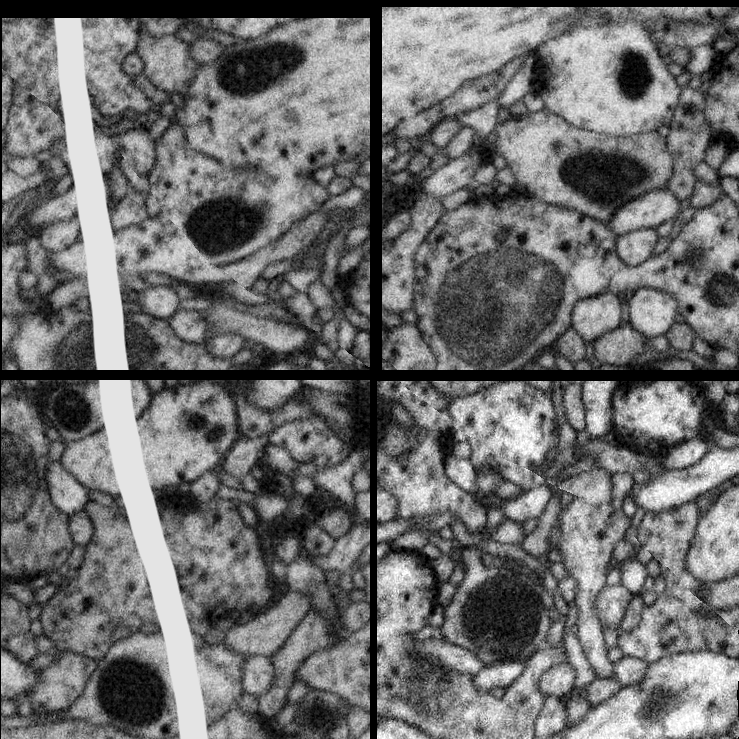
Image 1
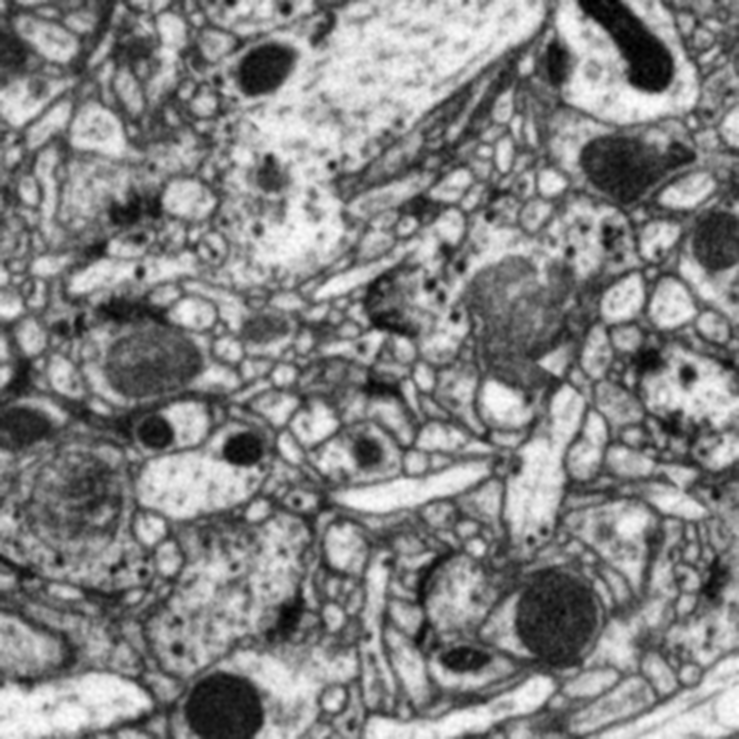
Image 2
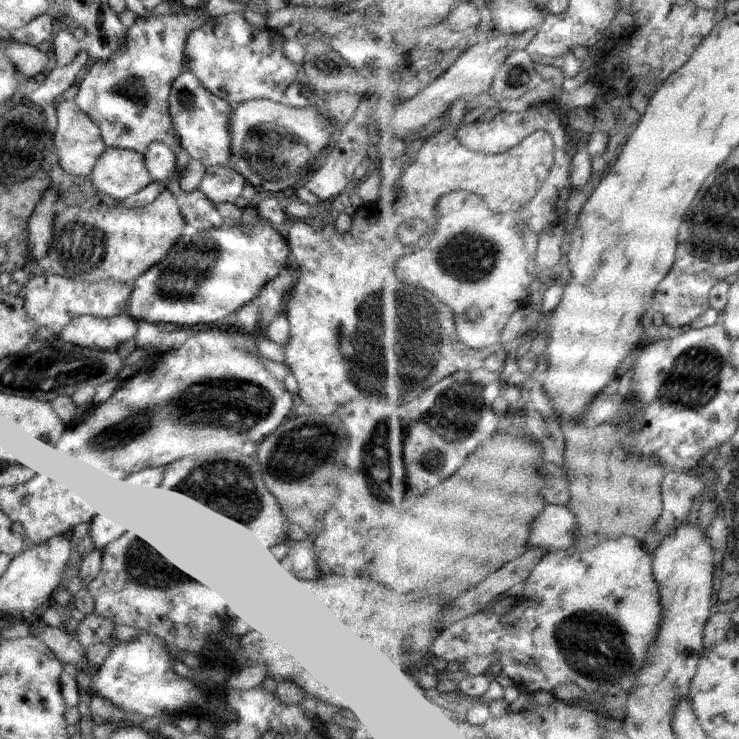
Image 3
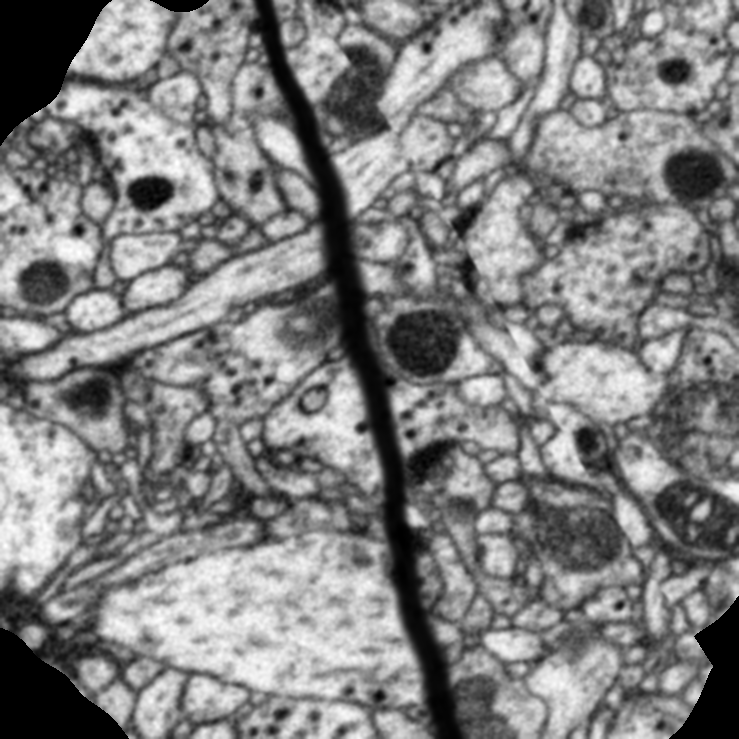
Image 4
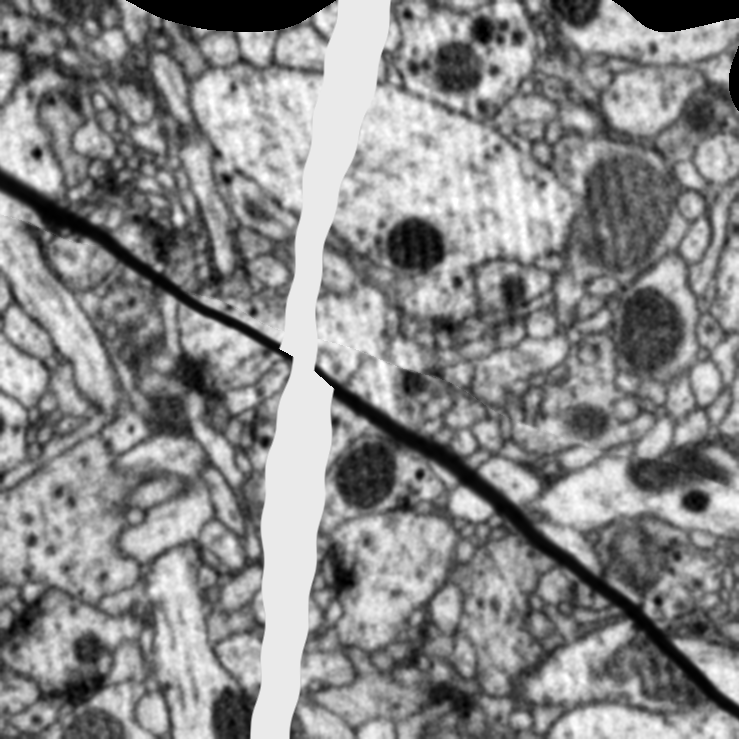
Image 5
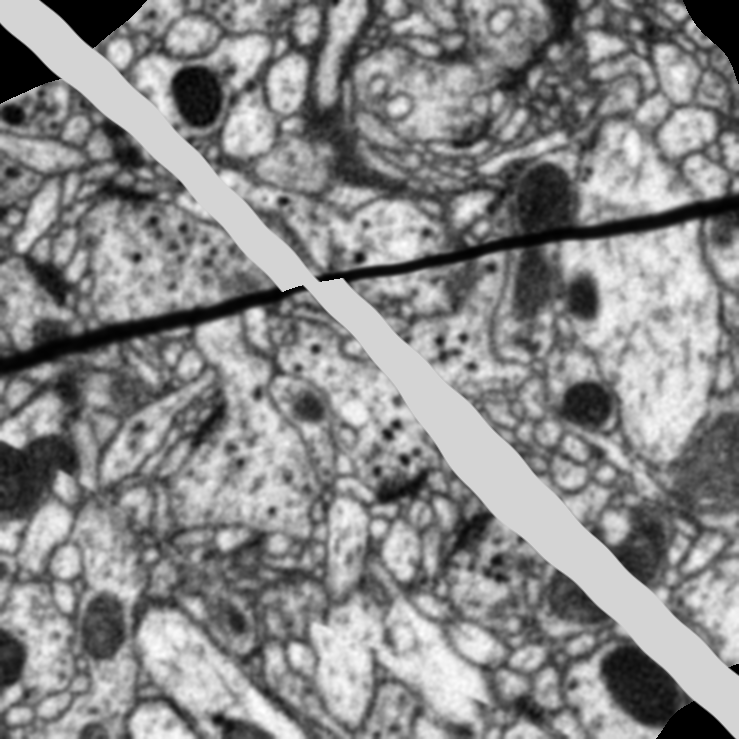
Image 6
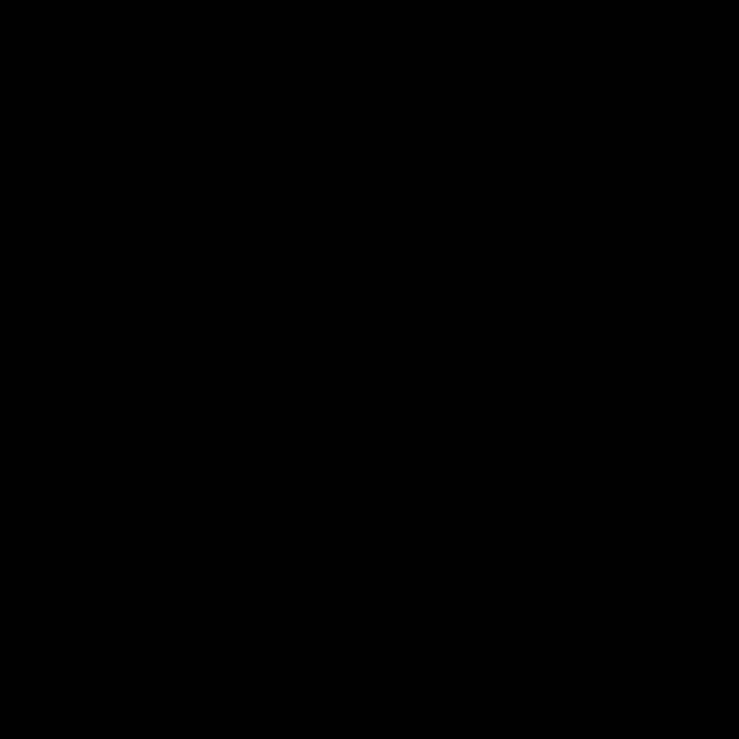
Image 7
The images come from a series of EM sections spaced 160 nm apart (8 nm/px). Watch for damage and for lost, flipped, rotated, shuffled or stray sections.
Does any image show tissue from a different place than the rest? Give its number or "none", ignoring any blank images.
3

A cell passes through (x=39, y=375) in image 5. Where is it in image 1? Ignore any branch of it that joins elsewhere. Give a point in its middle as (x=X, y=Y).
(x=652, y=313)

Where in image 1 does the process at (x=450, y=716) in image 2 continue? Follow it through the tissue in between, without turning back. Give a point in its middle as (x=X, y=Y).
(x=503, y=675)

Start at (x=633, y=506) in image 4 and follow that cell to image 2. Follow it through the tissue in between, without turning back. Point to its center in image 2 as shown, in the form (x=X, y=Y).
(x=65, y=379)

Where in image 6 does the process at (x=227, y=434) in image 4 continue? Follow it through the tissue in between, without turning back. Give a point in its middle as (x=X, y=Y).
(x=367, y=125)

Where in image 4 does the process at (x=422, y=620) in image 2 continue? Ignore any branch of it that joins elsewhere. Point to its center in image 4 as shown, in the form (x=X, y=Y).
(x=484, y=156)

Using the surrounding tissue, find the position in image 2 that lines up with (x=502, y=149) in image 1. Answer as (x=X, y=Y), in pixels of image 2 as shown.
(x=524, y=143)

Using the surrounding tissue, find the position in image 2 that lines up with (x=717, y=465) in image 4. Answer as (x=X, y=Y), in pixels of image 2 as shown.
(x=41, y=479)

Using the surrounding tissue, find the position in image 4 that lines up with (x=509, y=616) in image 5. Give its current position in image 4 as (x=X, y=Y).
(x=627, y=276)

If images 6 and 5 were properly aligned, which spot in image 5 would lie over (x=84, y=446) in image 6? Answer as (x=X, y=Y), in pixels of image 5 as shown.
(x=235, y=673)

